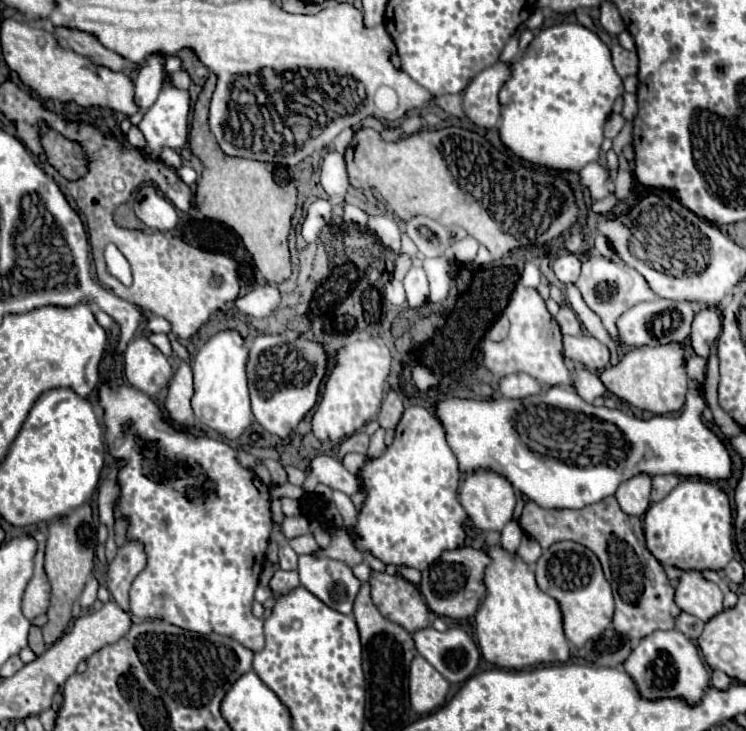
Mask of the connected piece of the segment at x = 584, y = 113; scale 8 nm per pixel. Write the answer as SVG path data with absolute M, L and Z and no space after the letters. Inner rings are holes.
M559 23L541 29L529 43L523 57L509 65L511 77L503 83L499 99L507 99L501 111L499 137L519 159L543 165L555 171L581 171L587 163L597 161L603 143L603 125L611 113L613 101L623 95L623 81L613 69L611 51L587 27L578 23Z

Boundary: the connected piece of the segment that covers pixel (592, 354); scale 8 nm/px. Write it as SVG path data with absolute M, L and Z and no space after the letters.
M591 335L563 337L563 357L587 367L589 371L603 371L609 365L609 349Z

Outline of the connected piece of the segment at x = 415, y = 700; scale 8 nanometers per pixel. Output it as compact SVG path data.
M421 655L411 663L409 673L409 699L411 709L419 715L427 715L445 703L449 691L449 681L435 671Z

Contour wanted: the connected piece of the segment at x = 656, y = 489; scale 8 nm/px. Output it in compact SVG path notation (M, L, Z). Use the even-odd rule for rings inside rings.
M657 475L653 479L653 489L651 489L651 501L657 503L663 497L667 497L675 487L679 485L679 477L677 475Z

